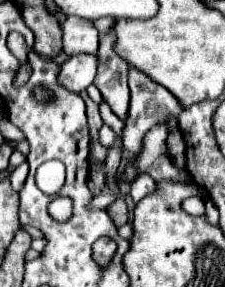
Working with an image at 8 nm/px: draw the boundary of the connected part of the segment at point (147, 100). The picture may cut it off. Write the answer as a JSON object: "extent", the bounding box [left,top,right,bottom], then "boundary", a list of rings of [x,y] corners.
{"extent":[122,67,182,155],"boundary":[[[130,67],[130,109],[128,109],[128,117],[124,121],[124,129],[122,129],[122,137],[124,137],[124,149],[132,155],[138,155],[144,147],[144,137],[150,131],[150,127],[154,125],[166,125],[168,133],[178,129],[178,117],[182,113],[182,105],[180,101],[162,85],[158,85],[156,81],[148,79],[148,75],[144,75],[142,71],[136,71],[134,67]]]}

